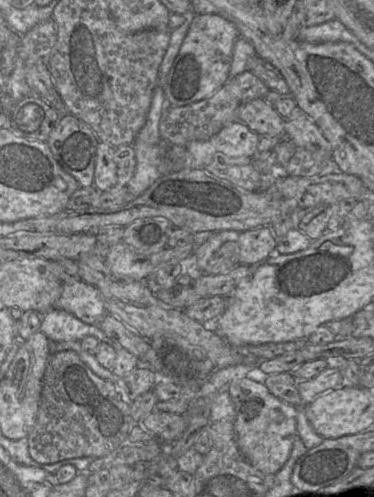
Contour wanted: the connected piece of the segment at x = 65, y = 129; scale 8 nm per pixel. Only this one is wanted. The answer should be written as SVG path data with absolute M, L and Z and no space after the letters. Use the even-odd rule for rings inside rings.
M62 113L46 141L54 158L68 174L77 180L80 187L94 185L96 151L100 142L86 123L68 113Z

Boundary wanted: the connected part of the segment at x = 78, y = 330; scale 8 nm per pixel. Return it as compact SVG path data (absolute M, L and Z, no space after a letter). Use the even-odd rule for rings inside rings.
M58 308L42 316L40 332L51 342L81 341L87 336L93 336L99 342L108 343L106 335L98 326L84 323L73 314Z

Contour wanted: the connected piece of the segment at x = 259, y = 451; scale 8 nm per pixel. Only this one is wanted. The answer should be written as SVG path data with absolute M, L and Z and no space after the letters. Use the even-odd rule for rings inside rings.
M247 378L233 380L226 388L235 409L234 427L241 454L264 474L275 475L287 462L297 435L297 407L273 396L263 383Z

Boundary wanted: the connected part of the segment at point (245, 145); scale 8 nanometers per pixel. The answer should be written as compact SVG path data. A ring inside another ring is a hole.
M236 121L205 141L194 141L185 148L189 155L189 168L201 168L214 160L243 165L252 162L261 136L247 125Z

